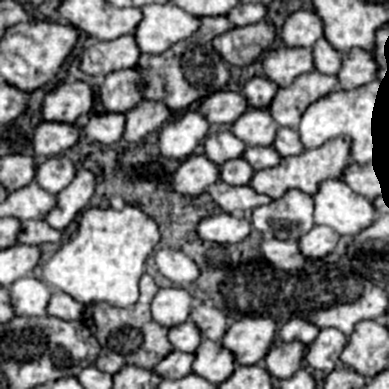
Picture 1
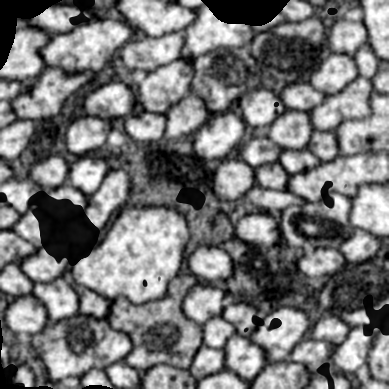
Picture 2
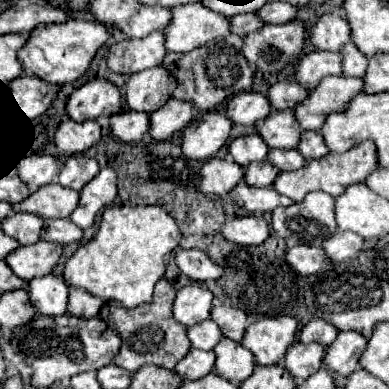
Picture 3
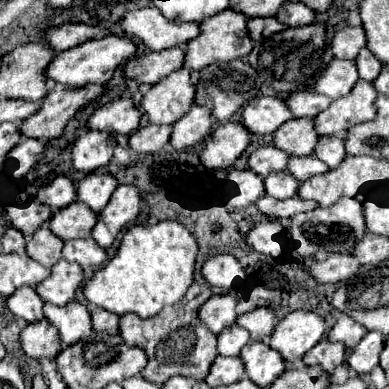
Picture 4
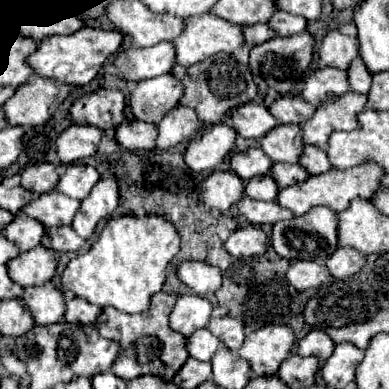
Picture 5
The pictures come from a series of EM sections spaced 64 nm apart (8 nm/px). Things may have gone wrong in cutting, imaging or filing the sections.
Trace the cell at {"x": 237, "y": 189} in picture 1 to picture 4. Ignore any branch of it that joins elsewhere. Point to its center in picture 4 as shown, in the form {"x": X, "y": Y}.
{"x": 280, "y": 209}

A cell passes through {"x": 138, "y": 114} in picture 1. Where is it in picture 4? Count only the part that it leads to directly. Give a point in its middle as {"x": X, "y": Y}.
{"x": 198, "y": 125}

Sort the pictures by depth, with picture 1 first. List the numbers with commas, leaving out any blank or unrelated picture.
1, 3, 5, 2, 4

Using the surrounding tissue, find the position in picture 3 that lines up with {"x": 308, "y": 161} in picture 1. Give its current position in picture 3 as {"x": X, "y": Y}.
{"x": 326, "y": 164}

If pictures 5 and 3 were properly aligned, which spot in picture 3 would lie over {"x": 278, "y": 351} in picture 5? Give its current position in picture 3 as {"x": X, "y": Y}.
{"x": 287, "y": 338}

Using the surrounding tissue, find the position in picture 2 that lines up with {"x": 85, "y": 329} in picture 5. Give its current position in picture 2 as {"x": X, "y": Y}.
{"x": 93, "y": 321}

